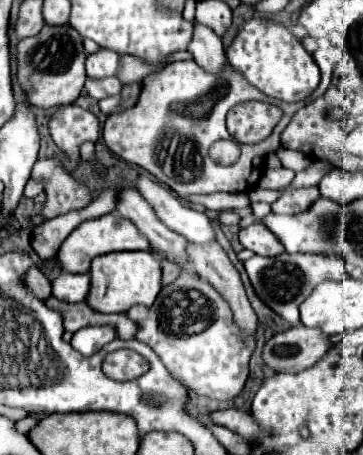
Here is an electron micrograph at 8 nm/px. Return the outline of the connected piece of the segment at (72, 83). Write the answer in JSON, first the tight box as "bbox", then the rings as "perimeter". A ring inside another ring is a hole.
{"bbox":[17,26,87,108],"perimeter":[[[45,26],[37,36],[23,38],[17,48],[17,80],[29,102],[37,108],[57,108],[73,104],[87,80],[85,74],[87,52],[83,38],[73,26]]]}

